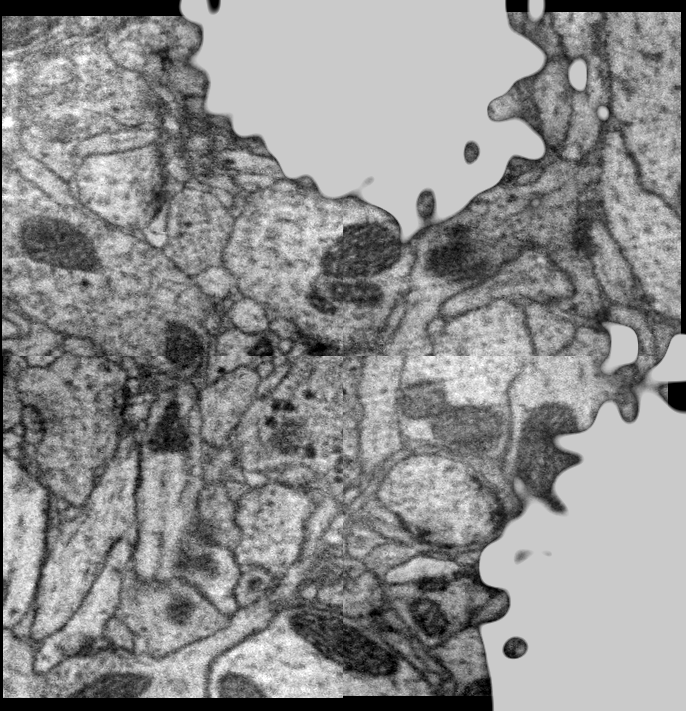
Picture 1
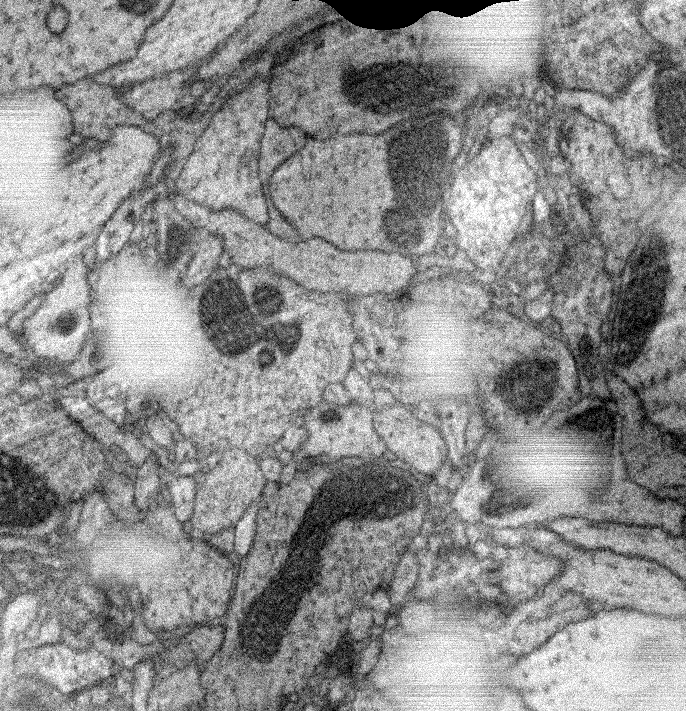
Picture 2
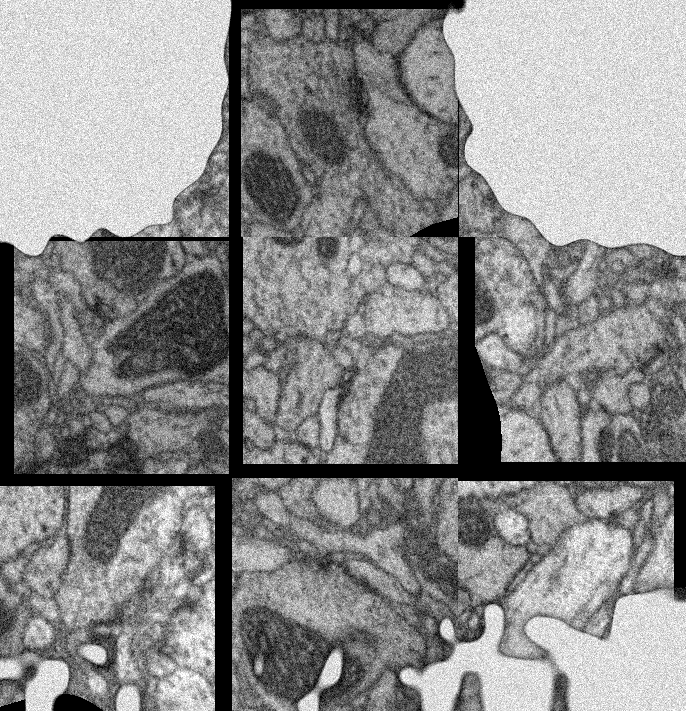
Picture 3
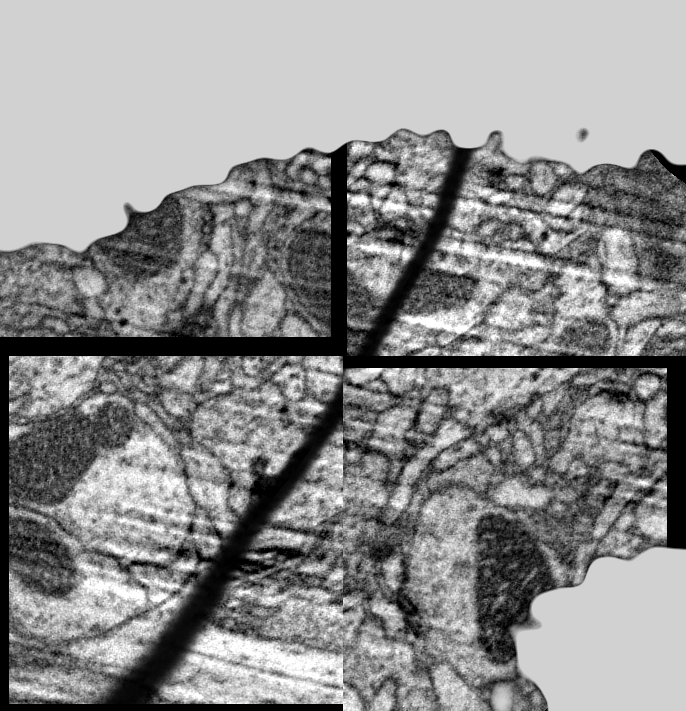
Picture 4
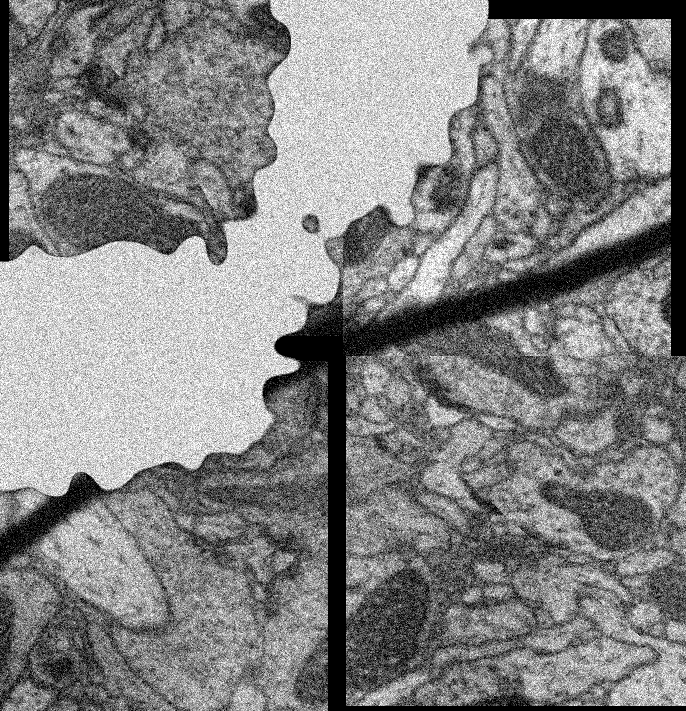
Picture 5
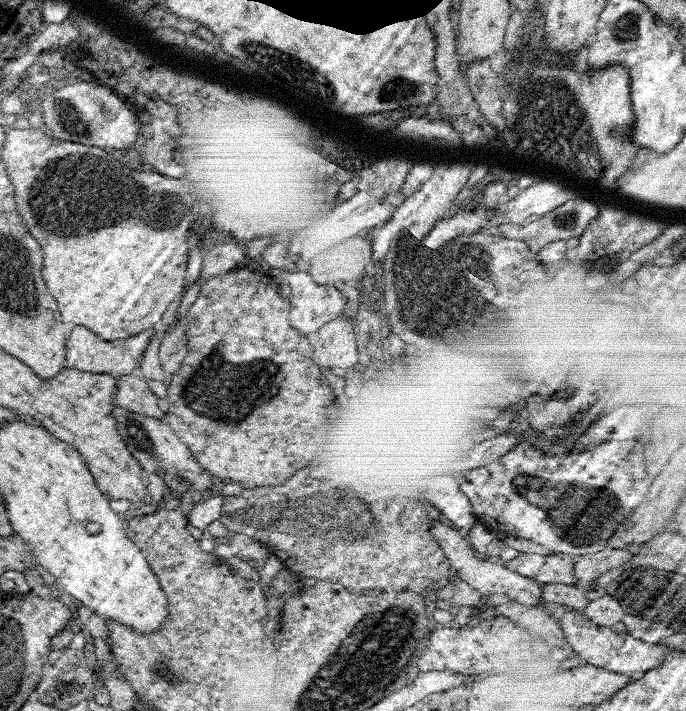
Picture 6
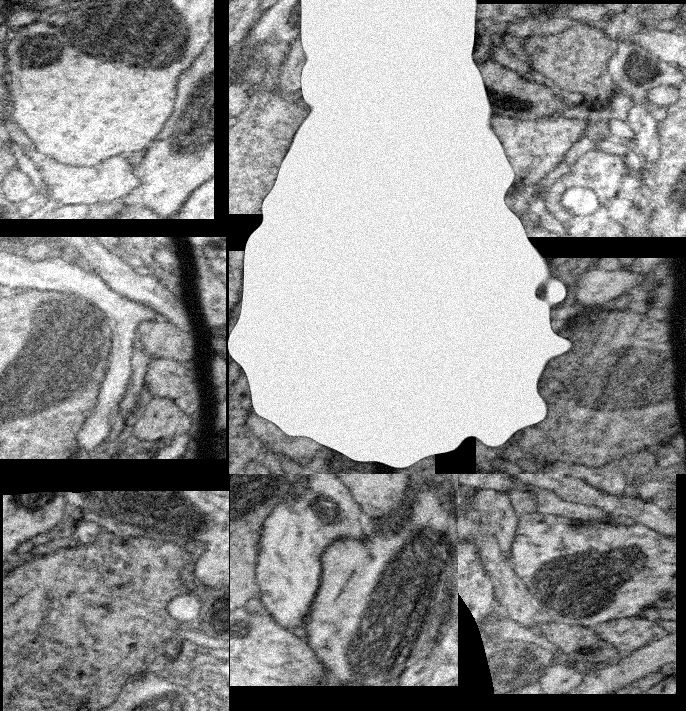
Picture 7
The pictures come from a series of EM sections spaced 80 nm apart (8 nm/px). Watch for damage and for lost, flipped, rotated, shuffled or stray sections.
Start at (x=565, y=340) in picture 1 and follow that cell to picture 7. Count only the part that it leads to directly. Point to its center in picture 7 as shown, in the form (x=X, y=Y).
(x=106, y=184)

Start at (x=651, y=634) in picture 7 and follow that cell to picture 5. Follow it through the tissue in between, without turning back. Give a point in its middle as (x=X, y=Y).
(x=591, y=573)

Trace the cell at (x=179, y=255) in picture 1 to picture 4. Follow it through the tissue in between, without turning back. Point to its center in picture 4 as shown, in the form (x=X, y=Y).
(x=376, y=396)

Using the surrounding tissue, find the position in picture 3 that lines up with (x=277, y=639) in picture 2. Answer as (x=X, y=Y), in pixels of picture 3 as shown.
(x=115, y=545)

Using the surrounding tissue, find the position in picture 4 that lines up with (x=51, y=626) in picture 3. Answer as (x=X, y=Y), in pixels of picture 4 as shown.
(x=569, y=286)

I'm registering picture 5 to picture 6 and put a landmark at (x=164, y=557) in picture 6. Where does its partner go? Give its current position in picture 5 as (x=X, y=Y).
(x=150, y=538)

